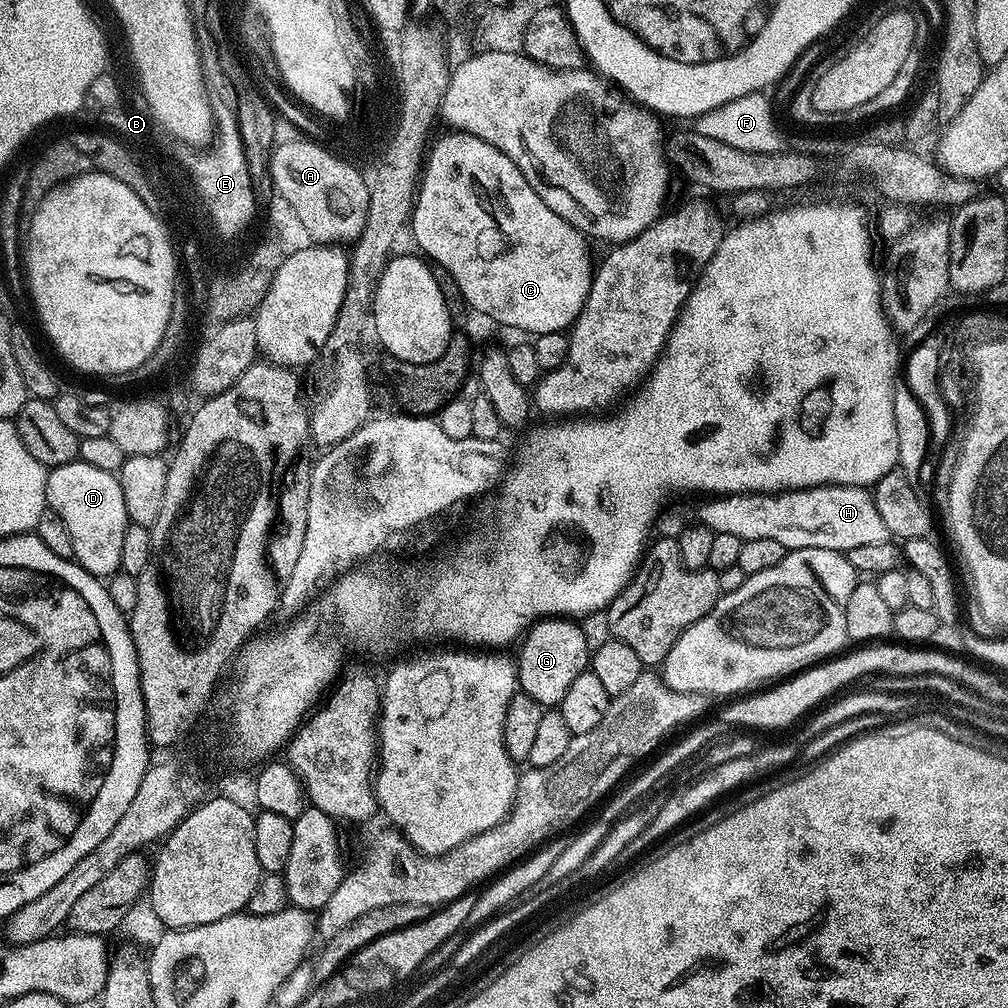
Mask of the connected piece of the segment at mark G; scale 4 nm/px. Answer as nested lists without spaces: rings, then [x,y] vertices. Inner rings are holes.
[[[540,618],[540,619],[537,619],[535,623],[533,623],[531,627],[529,627],[527,631],[523,633],[522,639],[519,641],[519,644],[521,643],[520,656],[517,655],[515,657],[516,679],[518,681],[519,691],[525,692],[526,694],[530,694],[530,698],[534,698],[534,702],[543,704],[545,709],[548,709],[548,710],[555,709],[562,702],[562,698],[566,698],[566,690],[570,690],[570,686],[574,686],[574,678],[578,678],[578,674],[582,674],[589,667],[590,644],[588,648],[588,636],[576,624],[579,624],[579,623],[577,623],[577,621],[572,618]]]

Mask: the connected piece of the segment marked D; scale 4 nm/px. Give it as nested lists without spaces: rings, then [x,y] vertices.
[[[79,458],[70,464],[63,464],[51,469],[46,482],[47,507],[58,514],[66,522],[66,530],[70,530],[70,539],[74,542],[76,563],[81,564],[91,576],[109,578],[121,571],[122,542],[130,523],[126,514],[126,502],[122,498],[122,486],[113,473],[97,470],[95,466],[83,464]]]

